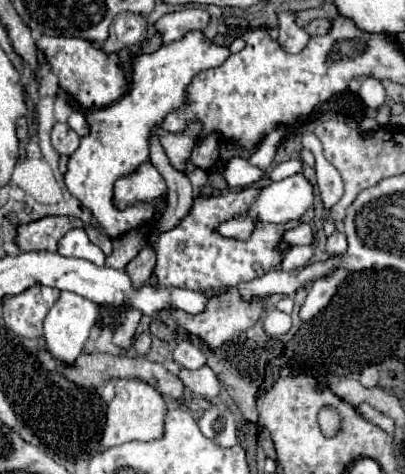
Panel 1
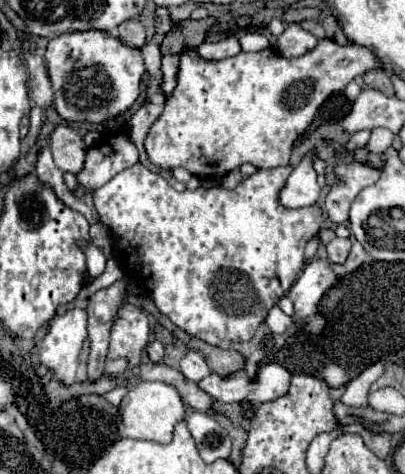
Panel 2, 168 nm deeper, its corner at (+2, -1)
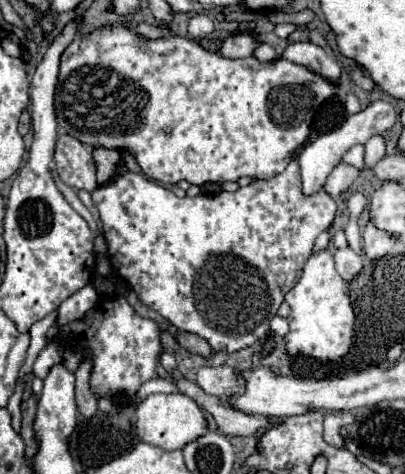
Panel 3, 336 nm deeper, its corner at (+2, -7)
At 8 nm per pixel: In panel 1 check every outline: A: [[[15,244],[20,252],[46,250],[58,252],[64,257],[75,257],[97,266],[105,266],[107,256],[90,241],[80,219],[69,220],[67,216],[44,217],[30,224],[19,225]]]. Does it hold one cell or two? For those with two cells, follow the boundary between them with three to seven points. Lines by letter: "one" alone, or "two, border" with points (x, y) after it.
A: two, border (83, 227), (73, 227), (56, 244), (57, 251)

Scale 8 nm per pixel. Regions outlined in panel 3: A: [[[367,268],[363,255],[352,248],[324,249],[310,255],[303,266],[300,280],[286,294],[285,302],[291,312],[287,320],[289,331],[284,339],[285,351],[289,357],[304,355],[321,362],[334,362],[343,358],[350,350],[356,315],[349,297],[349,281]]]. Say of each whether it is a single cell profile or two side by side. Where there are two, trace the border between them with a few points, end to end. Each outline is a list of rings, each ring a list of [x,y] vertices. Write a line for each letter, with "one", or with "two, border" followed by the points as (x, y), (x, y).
A: two, border (333, 252), (335, 269), (347, 282)

